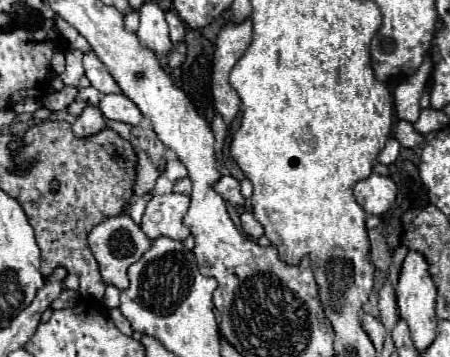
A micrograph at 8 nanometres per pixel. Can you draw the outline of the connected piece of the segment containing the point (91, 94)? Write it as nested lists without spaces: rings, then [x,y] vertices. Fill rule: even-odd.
[[[90,85],[86,88],[81,88],[78,90],[76,100],[87,101],[92,105],[98,105],[101,97],[102,94]]]

